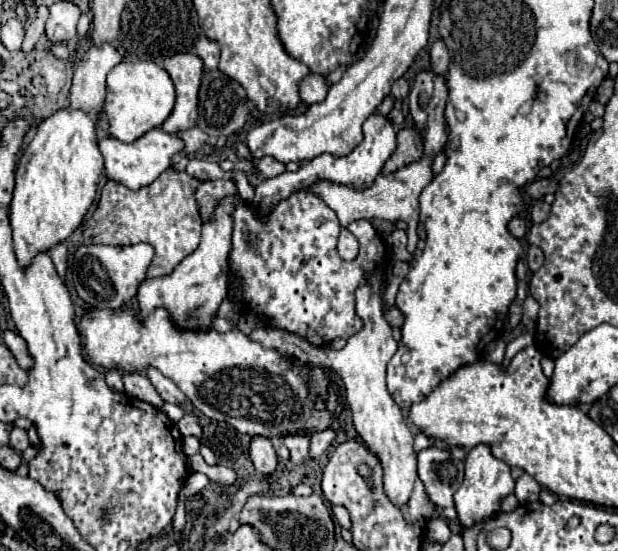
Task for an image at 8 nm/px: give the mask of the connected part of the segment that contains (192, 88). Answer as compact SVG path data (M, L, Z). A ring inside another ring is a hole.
M180 53L164 61L174 87L176 87L176 105L170 117L162 123L164 131L178 133L196 125L198 119L198 87L202 77L202 61L196 55Z

